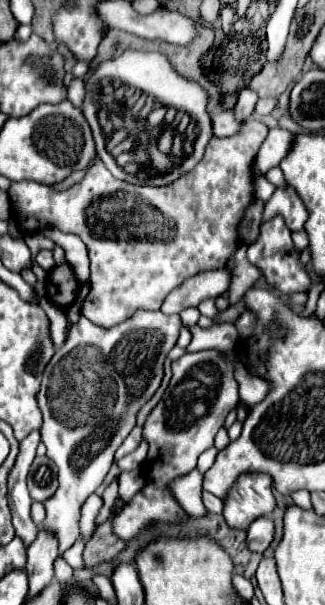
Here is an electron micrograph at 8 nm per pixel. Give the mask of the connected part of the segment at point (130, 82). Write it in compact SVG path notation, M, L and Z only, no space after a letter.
M129 48L129 50L125 50L123 54L119 54L119 56L115 56L115 58L109 58L109 60L103 60L103 62L97 64L97 68L93 70L93 74L91 74L89 80L85 82L85 100L83 100L83 114L85 114L87 122L91 124L97 154L99 154L101 162L107 166L107 170L109 170L117 180L129 182L129 174L125 174L125 172L117 166L117 162L113 160L113 156L105 150L105 148L107 148L106 137L103 136L103 129L99 124L97 116L100 108L99 102L102 95L101 80L103 80L103 78L107 78L107 80L121 80L123 84L127 84L127 86L131 86L131 88L135 88L135 90L141 90L141 92L153 96L155 100L159 100L159 102L165 104L165 106L173 106L173 108L177 108L177 110L187 110L187 112L195 118L198 134L194 141L193 154L187 156L181 166L173 168L168 174L155 177L154 182L157 186L169 184L177 180L181 174L193 170L193 168L201 162L201 158L203 158L205 152L205 146L207 146L207 142L213 138L213 124L211 124L211 116L209 116L209 112L207 112L209 92L205 92L205 88L201 88L201 84L197 84L195 80L189 80L189 78L185 78L185 76L179 76L179 74L171 68L171 64L169 64L169 60L167 60L165 54L161 54L161 52L131 50L131 48Z

